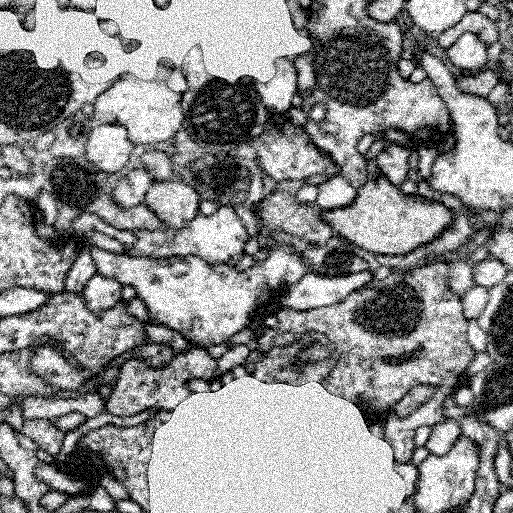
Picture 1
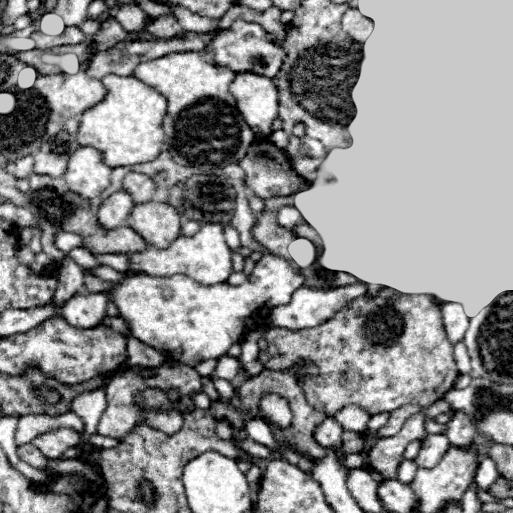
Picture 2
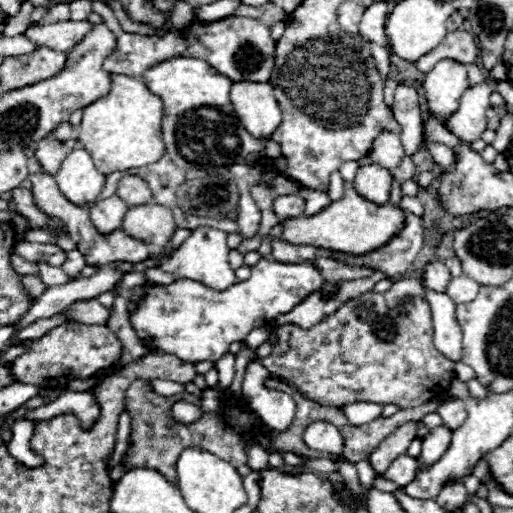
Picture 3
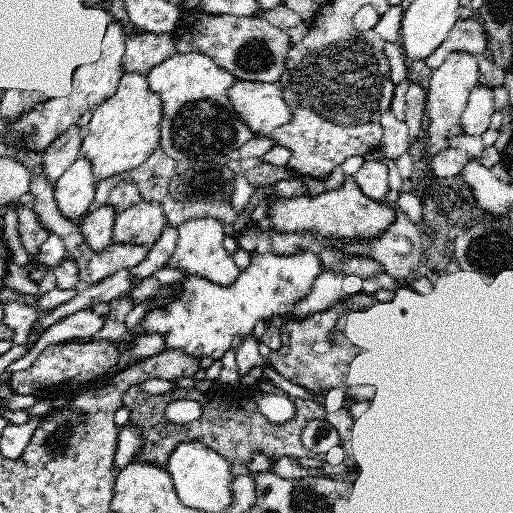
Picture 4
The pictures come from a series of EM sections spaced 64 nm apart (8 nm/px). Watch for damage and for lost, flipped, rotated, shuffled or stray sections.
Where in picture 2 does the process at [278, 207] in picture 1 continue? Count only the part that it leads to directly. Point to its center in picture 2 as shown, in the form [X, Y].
[281, 242]

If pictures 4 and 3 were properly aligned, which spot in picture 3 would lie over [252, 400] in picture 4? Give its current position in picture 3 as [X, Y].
[252, 402]

